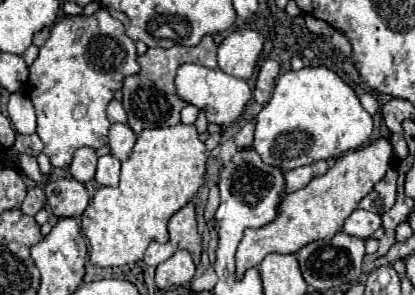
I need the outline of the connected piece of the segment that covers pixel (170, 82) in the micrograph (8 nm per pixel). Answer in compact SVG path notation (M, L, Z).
M206 35L196 47L182 47L182 45L174 45L170 49L154 47L154 49L148 49L144 55L140 55L138 63L140 63L140 73L126 77L124 87L122 87L122 93L124 93L122 105L128 113L128 125L132 127L136 135L142 133L144 129L180 123L180 111L186 107L186 101L182 101L174 89L176 71L184 63L198 63L198 65L216 69L218 67L216 65L216 43L210 35Z

